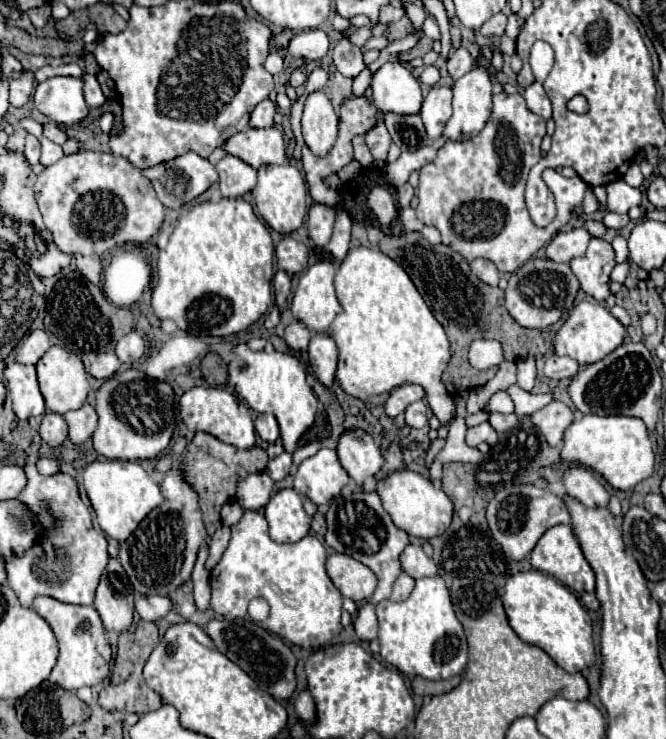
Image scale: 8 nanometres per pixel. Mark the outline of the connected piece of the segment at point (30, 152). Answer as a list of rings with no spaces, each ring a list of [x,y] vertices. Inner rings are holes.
[[[32,134],[26,136],[26,158],[28,158],[30,164],[38,164],[40,162],[40,142]]]

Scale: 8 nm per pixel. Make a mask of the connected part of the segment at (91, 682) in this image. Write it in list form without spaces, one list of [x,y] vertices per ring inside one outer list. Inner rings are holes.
[[[38,596],[34,600],[32,608],[50,624],[52,632],[56,634],[58,646],[60,646],[58,662],[56,662],[48,680],[62,686],[64,690],[76,692],[76,696],[78,696],[80,688],[90,688],[90,692],[92,692],[90,702],[97,703],[98,693],[102,687],[100,682],[103,683],[104,678],[110,674],[112,648],[110,648],[110,634],[104,628],[96,608],[64,604],[60,600],[52,600],[52,596]]]

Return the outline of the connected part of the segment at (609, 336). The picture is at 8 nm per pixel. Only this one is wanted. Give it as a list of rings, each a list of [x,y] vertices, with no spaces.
[[[580,302],[568,316],[568,320],[562,324],[554,338],[554,352],[558,356],[570,356],[580,366],[594,364],[608,356],[612,350],[616,350],[626,336],[626,328],[618,318],[614,318],[608,308],[604,308],[598,302]]]

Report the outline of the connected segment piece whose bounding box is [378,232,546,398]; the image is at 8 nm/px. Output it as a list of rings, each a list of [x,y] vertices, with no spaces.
[[[404,232],[396,236],[384,236],[378,248],[390,256],[396,264],[400,264],[406,274],[412,278],[414,286],[422,294],[424,302],[430,306],[436,320],[444,326],[446,336],[450,340],[452,358],[442,374],[442,384],[446,386],[452,398],[460,396],[462,392],[470,392],[478,386],[484,386],[490,378],[494,378],[498,366],[492,370],[476,370],[468,362],[468,348],[476,338],[494,338],[504,344],[506,360],[518,360],[524,356],[542,358],[546,352],[546,340],[542,330],[532,330],[516,324],[508,310],[504,308],[504,290],[492,288],[484,284],[468,266],[464,256],[454,252],[444,244],[432,246],[428,240],[422,238],[420,232]]]

